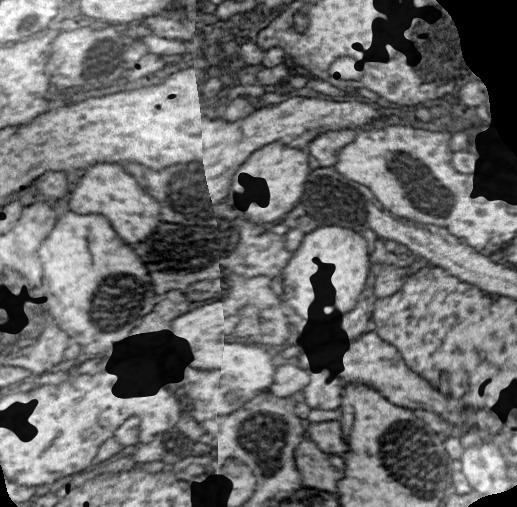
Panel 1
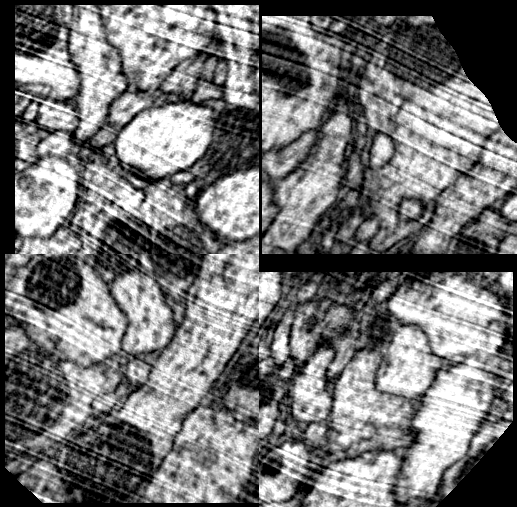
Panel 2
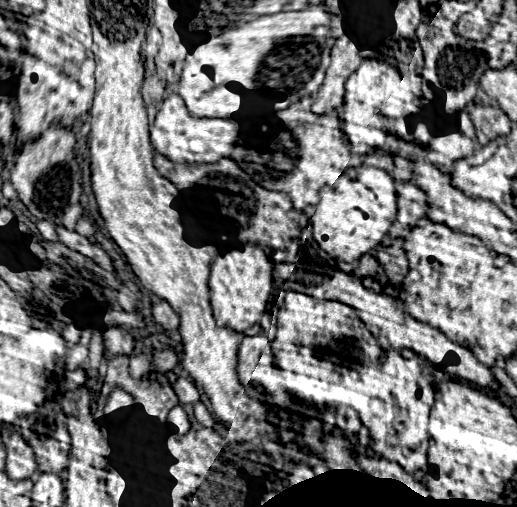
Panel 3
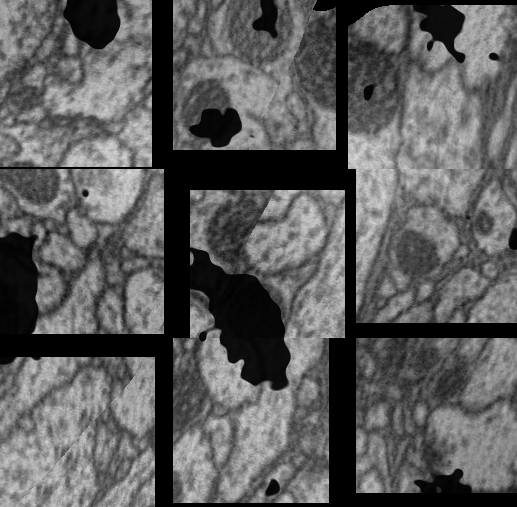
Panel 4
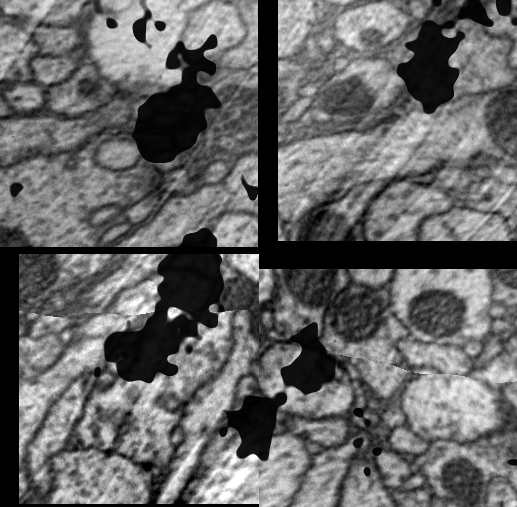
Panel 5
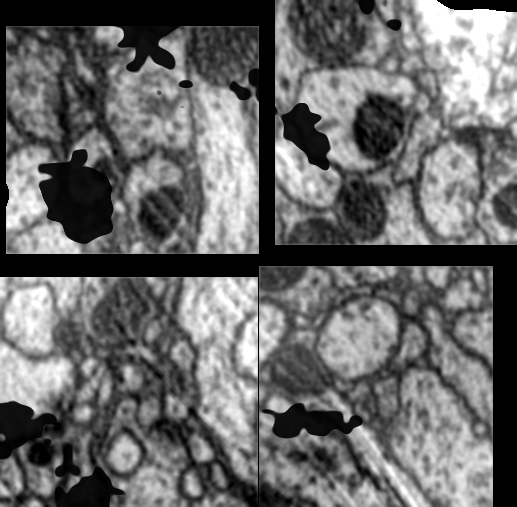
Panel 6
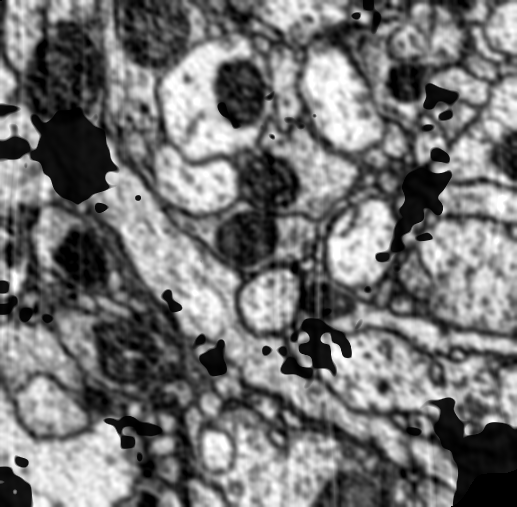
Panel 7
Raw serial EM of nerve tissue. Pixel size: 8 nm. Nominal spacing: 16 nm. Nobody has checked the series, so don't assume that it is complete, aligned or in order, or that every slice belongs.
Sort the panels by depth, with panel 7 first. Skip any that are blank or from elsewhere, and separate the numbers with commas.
7, 5, 6, 3, 4, 2, 1

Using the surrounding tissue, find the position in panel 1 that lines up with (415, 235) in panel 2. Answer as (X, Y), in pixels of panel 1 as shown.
(278, 9)

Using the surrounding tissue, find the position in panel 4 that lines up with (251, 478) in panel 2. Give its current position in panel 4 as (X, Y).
(486, 173)

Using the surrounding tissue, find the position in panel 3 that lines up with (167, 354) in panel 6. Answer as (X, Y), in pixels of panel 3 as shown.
(151, 319)

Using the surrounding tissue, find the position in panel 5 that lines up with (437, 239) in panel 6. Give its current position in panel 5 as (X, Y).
(397, 401)

